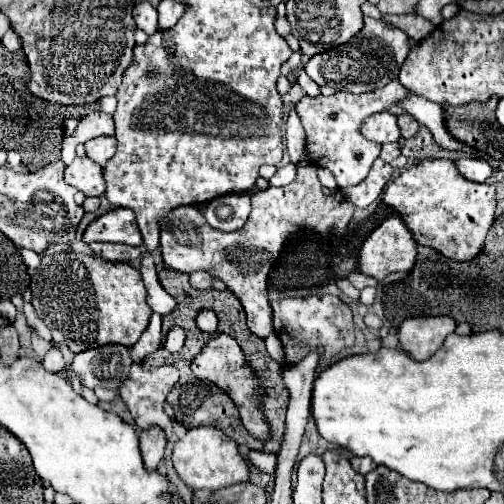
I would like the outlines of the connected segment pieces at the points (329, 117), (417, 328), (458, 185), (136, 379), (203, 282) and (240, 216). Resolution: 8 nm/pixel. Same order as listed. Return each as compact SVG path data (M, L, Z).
M398 79L390 81L382 89L362 93L362 95L338 91L336 97L322 97L322 95L320 97L302 97L296 103L296 111L306 129L306 147L308 147L310 161L318 167L330 169L334 173L340 189L360 183L368 175L374 159L380 153L378 143L366 141L362 137L362 133L360 133L362 121L368 115L374 115L378 111L384 111L390 105L396 105L404 97L406 97L406 89L402 87L402 83Z
M448 315L438 317L412 317L400 325L400 347L414 359L428 359L436 353L444 339L456 329L456 321Z
M434 159L404 169L386 185L382 199L400 213L418 245L432 247L454 261L470 261L480 253L496 211L494 185L464 179L450 159Z
M134 363L130 367L128 379L122 383L122 387L120 387L118 393L120 393L124 405L128 407L128 411L132 413L132 417L134 417L134 421L136 421L136 425L140 429L162 427L162 431L166 433L166 437L172 437L172 419L164 413L164 401L166 401L168 393L172 391L172 387L176 383L178 383L178 369L174 365L166 365L166 367L144 371L138 363Z
M196 271L196 273L190 275L190 283L196 289L210 289L212 287L212 281L214 281L214 277L208 271Z
M222 195L212 199L206 209L204 217L210 227L218 231L238 231L244 227L250 215L250 197L248 195Z

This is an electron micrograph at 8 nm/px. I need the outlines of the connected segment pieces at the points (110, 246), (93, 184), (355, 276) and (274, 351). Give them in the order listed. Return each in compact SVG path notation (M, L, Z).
M90 243L90 249L108 261L134 261L140 257L140 249L138 247L130 247L130 245L116 245L116 243Z
M76 157L68 167L66 167L66 183L76 187L88 197L100 197L106 189L104 177L102 177L102 167L88 157Z
M352 271L350 275L348 275L348 281L356 287L356 289L364 289L364 287L376 287L378 285L378 281L374 279L374 277L368 277L368 275L362 275L362 273L358 273L358 271Z
M272 331L266 339L266 349L268 349L268 353L270 353L270 357L274 357L274 361L276 363L280 363L280 365L286 365L286 357L284 357L284 351L282 351L282 343L280 343L280 339L278 339L278 335Z

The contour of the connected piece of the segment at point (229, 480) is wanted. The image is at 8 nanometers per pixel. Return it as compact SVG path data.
M196 427L196 429L190 429L182 439L178 439L174 445L172 463L180 479L192 491L198 491L198 489L218 491L222 487L250 481L250 467L246 459L240 455L238 445L228 435L224 435L220 429L214 429L214 427Z

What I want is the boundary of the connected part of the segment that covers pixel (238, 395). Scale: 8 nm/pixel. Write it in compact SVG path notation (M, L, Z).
M226 333L214 335L206 343L206 347L202 347L202 351L194 357L194 361L192 361L192 373L198 379L212 381L216 387L220 387L222 391L226 391L234 399L234 403L240 409L242 423L250 431L250 435L254 435L256 439L268 439L270 431L268 431L268 427L264 423L264 417L262 417L262 413L258 409L258 405L260 405L260 401L258 401L260 395L258 395L258 389L256 389L258 387L258 375L252 373L252 369L248 367L246 359L244 359L244 353L240 351L238 343L230 335L226 335Z

